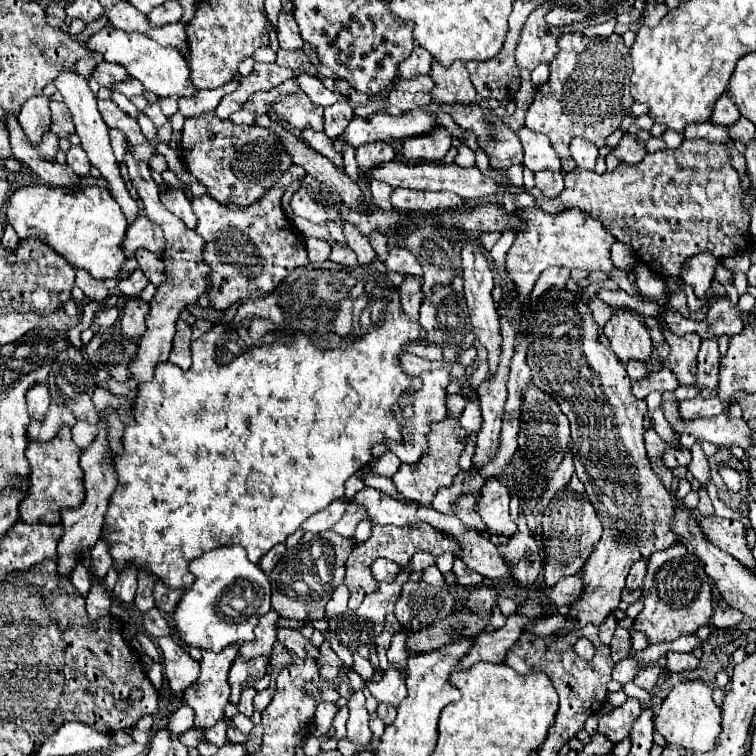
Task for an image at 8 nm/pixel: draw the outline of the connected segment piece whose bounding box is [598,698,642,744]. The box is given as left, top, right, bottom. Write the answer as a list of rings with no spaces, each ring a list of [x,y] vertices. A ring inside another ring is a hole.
[[[628,698],[622,706],[614,708],[612,712],[600,716],[600,726],[598,732],[604,734],[610,742],[620,742],[630,734],[630,728],[634,720],[640,716],[642,704],[638,698]]]

